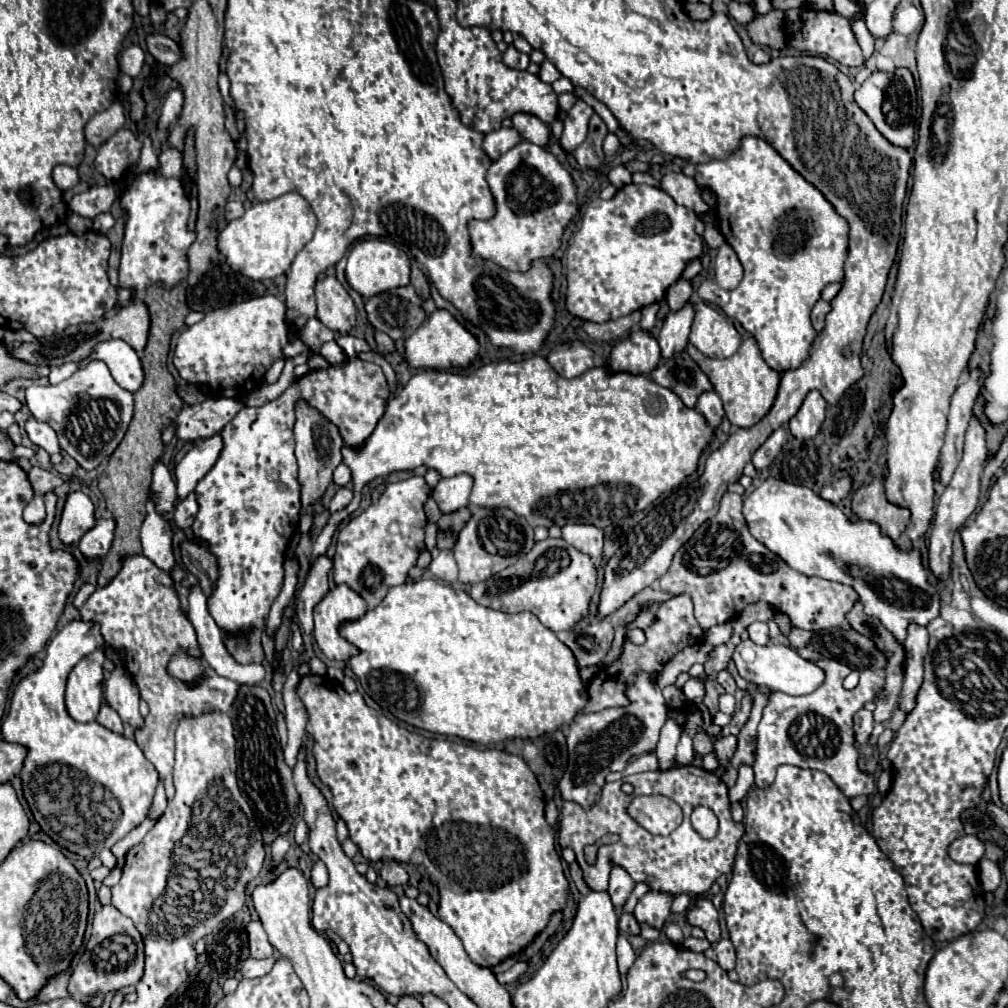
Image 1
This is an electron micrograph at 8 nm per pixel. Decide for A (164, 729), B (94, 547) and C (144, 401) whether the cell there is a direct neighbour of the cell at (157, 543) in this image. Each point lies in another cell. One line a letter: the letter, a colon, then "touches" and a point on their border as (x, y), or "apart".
A: touches (155, 563)
B: apart
C: touches (143, 521)

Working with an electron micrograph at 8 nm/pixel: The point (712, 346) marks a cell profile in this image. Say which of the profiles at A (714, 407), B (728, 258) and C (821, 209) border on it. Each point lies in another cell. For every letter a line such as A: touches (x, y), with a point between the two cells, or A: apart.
A: apart
B: apart
C: touches (704, 301)

